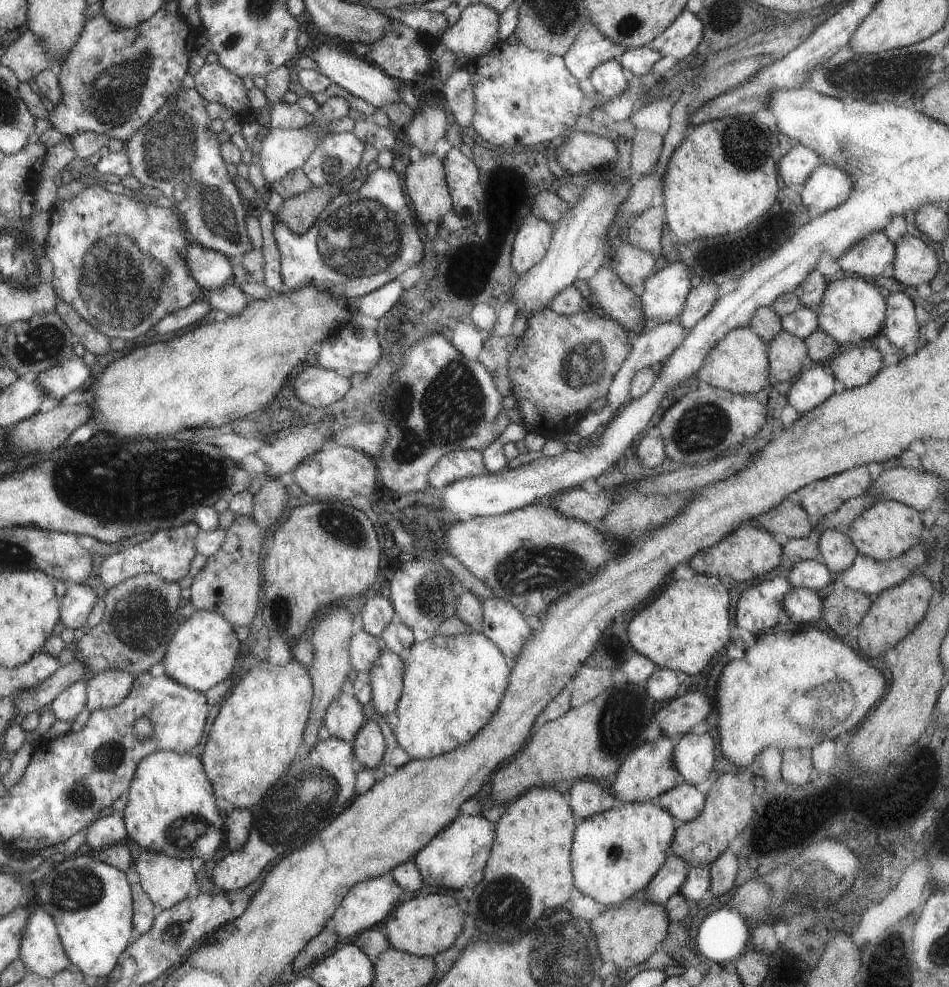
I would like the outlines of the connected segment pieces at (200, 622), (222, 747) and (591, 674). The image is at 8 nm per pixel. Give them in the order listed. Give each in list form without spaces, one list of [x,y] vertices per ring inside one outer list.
[[[195,609],[195,611],[178,625],[168,642],[164,657],[160,660],[163,674],[172,681],[191,690],[204,693],[217,682],[225,680],[237,660],[239,643],[234,626],[215,611]]]
[[[295,660],[283,666],[263,667],[262,661],[253,666],[236,686],[226,694],[219,712],[209,726],[200,761],[202,771],[211,783],[214,796],[227,800],[235,809],[253,808],[256,802],[278,781],[287,766],[296,757],[295,750],[302,740],[312,697],[308,672]]]
[[[582,665],[567,686],[570,690],[570,706],[578,707],[594,699],[603,690],[613,685],[613,674],[603,668]]]

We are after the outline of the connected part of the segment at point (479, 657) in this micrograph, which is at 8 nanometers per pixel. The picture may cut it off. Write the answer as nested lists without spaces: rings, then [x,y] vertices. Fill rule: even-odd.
[[[468,632],[456,635],[440,635],[432,634],[429,638],[422,641],[415,641],[401,656],[402,659],[402,691],[400,692],[399,700],[395,707],[395,718],[397,718],[397,724],[393,728],[392,733],[395,737],[396,743],[407,753],[411,759],[431,758],[431,756],[437,756],[437,754],[443,754],[457,748],[464,742],[470,740],[475,736],[475,733],[479,732],[486,726],[487,721],[491,718],[491,715],[498,707],[499,701],[505,692],[508,676],[513,667],[514,660],[503,656],[503,653],[491,642],[483,633]]]

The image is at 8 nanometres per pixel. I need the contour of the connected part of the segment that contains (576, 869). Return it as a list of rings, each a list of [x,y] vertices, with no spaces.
[[[654,802],[622,803],[575,825],[570,846],[574,890],[605,907],[617,906],[647,886],[663,866],[677,823]]]

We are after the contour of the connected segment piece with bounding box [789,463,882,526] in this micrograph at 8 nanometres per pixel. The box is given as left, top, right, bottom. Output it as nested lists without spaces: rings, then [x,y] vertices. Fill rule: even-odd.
[[[876,463],[859,465],[813,481],[792,492],[789,500],[797,503],[806,512],[811,526],[815,526],[819,518],[837,510],[846,500],[865,493],[881,470]]]

